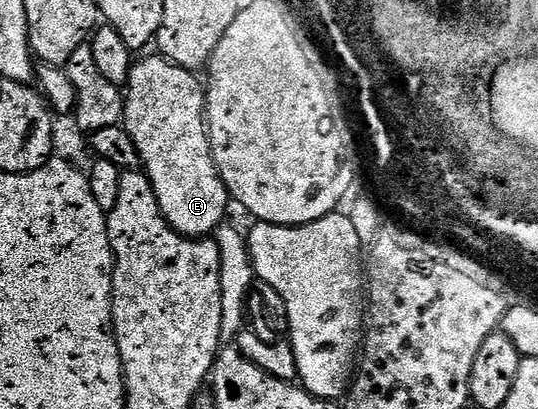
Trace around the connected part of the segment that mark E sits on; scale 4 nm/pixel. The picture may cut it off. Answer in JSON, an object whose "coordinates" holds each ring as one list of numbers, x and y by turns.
{"coordinates":[[153,55,147,61,142,59,135,60,134,66,130,69,130,79,124,86,124,108,122,110,122,119,124,122,125,131,135,144,141,161,141,168,146,174,146,178,152,183,154,194,158,200,160,211,164,215,164,219,177,233,183,237,193,237,195,239,206,239,211,236,216,228,227,220,226,208,232,205,232,198,229,191,226,190,226,185,222,182,222,176,218,173,218,168,214,162,214,156,210,150,210,135,206,131,206,95,204,85,201,80,197,81,195,74,189,69,182,69,178,65,174,65,171,61,167,61,161,55]]}

